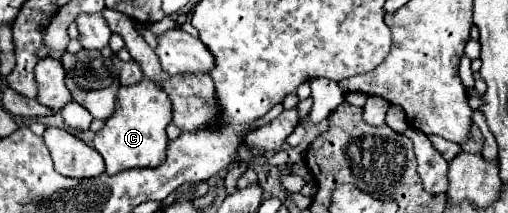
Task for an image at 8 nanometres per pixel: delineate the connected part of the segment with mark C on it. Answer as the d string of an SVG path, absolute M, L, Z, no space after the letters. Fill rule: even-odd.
M142 78L138 84L120 86L116 98L116 112L110 116L102 130L94 136L94 148L106 162L108 174L118 174L130 168L154 168L160 166L166 158L166 126L172 122L172 102L168 94L160 90L148 78Z

